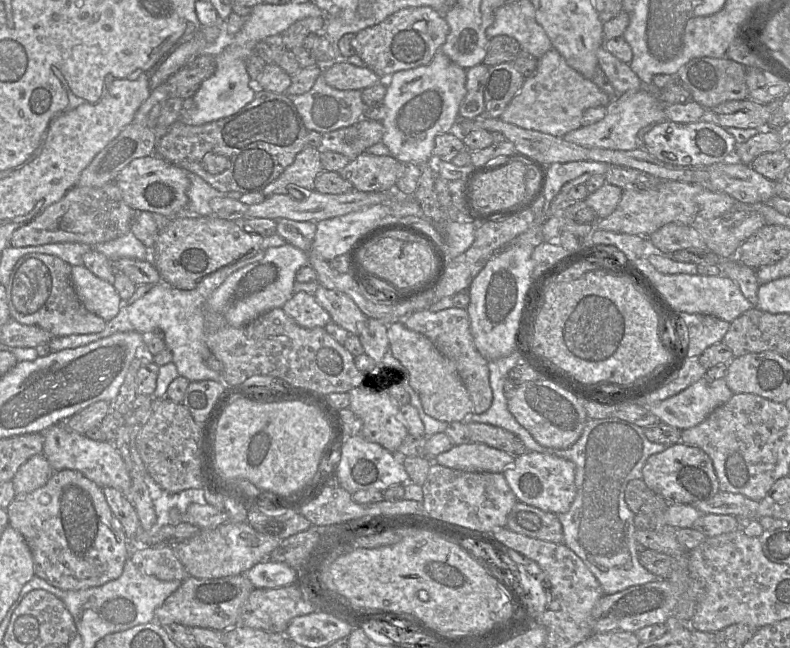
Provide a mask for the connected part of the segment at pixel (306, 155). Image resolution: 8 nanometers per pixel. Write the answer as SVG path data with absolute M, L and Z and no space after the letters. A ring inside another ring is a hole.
M306 146L296 155L293 163L261 193L266 198L276 194L290 194L294 199L302 200L305 197L304 194L297 197L291 192L305 189L310 192L315 191L315 178L322 171L321 153L316 148Z

